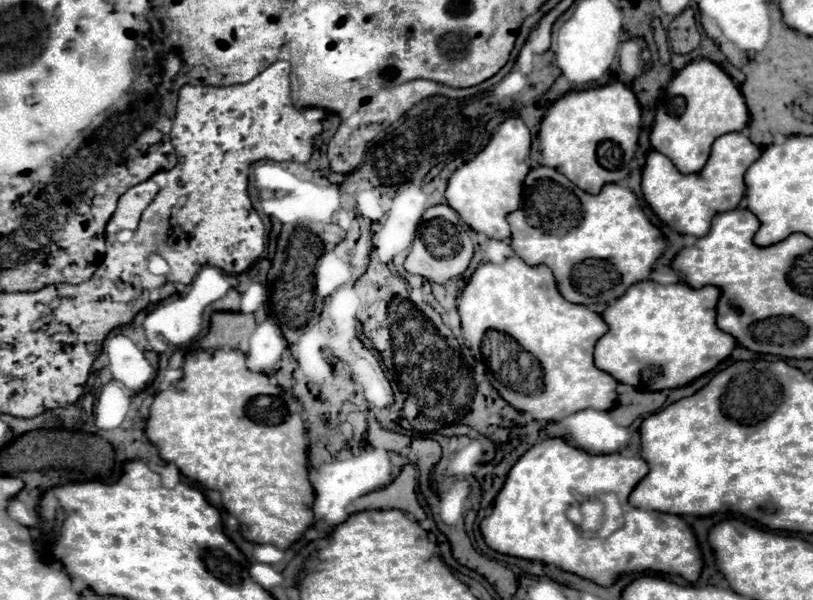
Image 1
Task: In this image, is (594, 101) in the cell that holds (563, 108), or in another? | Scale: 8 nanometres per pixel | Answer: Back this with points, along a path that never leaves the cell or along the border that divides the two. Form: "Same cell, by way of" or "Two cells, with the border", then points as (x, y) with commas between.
Same cell, by way of (580, 101)

